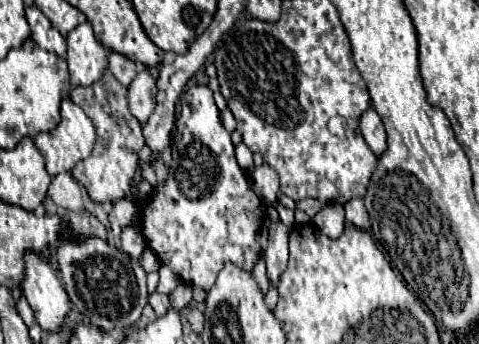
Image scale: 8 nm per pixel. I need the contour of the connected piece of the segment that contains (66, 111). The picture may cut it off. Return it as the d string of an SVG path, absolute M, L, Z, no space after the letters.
M65 98L61 102L61 122L59 122L59 126L55 130L51 130L51 132L43 132L43 134L35 136L35 146L45 158L45 168L49 172L49 176L55 176L59 172L69 172L77 162L85 160L91 154L93 144L95 144L93 122L69 98Z

